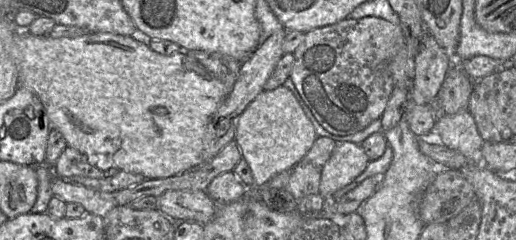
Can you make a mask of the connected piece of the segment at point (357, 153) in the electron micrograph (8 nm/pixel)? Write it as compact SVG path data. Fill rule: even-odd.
M337 142L337 145L325 163L319 186L323 197L352 183L366 169L370 159L360 144Z

